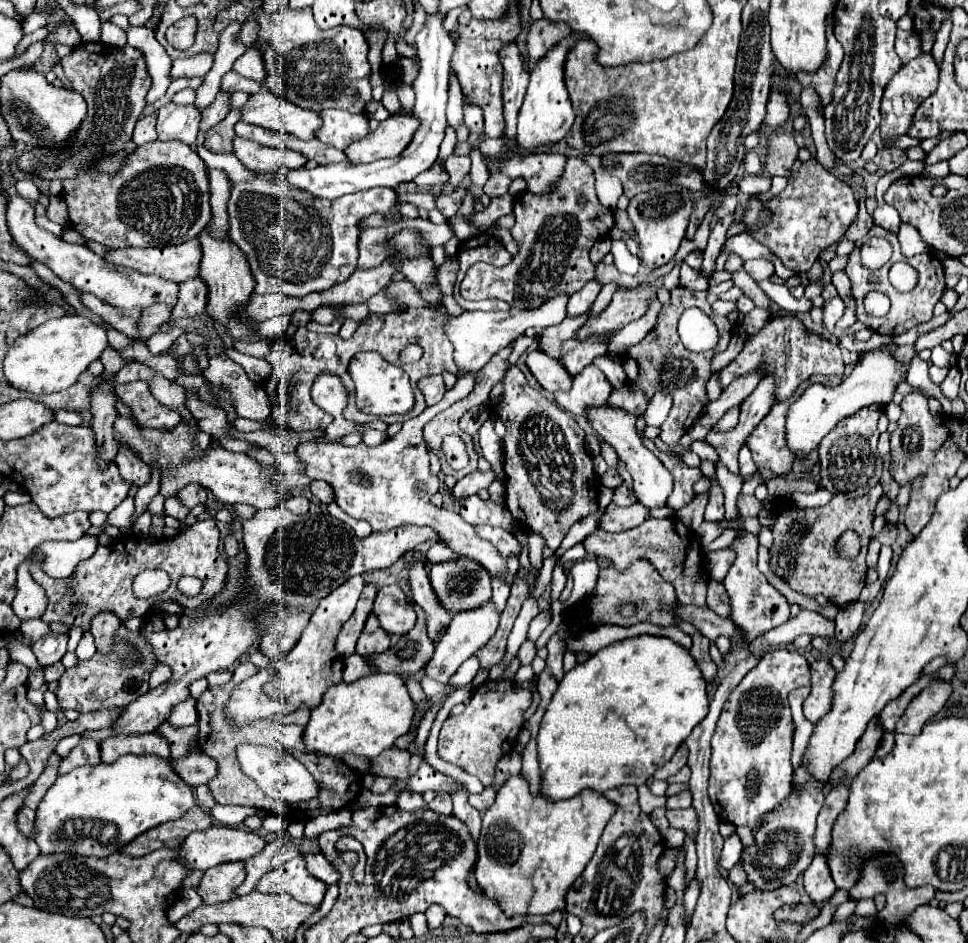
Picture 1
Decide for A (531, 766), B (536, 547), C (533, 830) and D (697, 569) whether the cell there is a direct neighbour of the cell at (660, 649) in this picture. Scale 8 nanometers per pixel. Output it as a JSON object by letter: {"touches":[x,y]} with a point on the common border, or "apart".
{"A":{"touches":[539,763]},"B":"apart","C":{"touches":[570,797]},"D":"apart"}

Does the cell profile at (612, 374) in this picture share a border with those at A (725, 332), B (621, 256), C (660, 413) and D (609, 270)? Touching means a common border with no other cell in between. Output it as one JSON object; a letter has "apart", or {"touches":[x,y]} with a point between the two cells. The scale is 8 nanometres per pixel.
{"A":{"touches":[625,371]},"B":"apart","C":"apart","D":"apart"}

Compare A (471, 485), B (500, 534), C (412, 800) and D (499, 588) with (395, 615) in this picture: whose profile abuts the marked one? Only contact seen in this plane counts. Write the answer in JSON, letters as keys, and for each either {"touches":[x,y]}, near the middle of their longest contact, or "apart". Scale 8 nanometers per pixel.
{"A":"apart","B":"apart","C":"apart","D":"apart"}

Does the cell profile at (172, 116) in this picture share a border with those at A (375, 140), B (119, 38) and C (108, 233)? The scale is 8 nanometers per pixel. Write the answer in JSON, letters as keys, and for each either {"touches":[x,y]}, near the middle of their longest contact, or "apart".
{"A":"apart","B":"apart","C":{"touches":[176,139]}}

